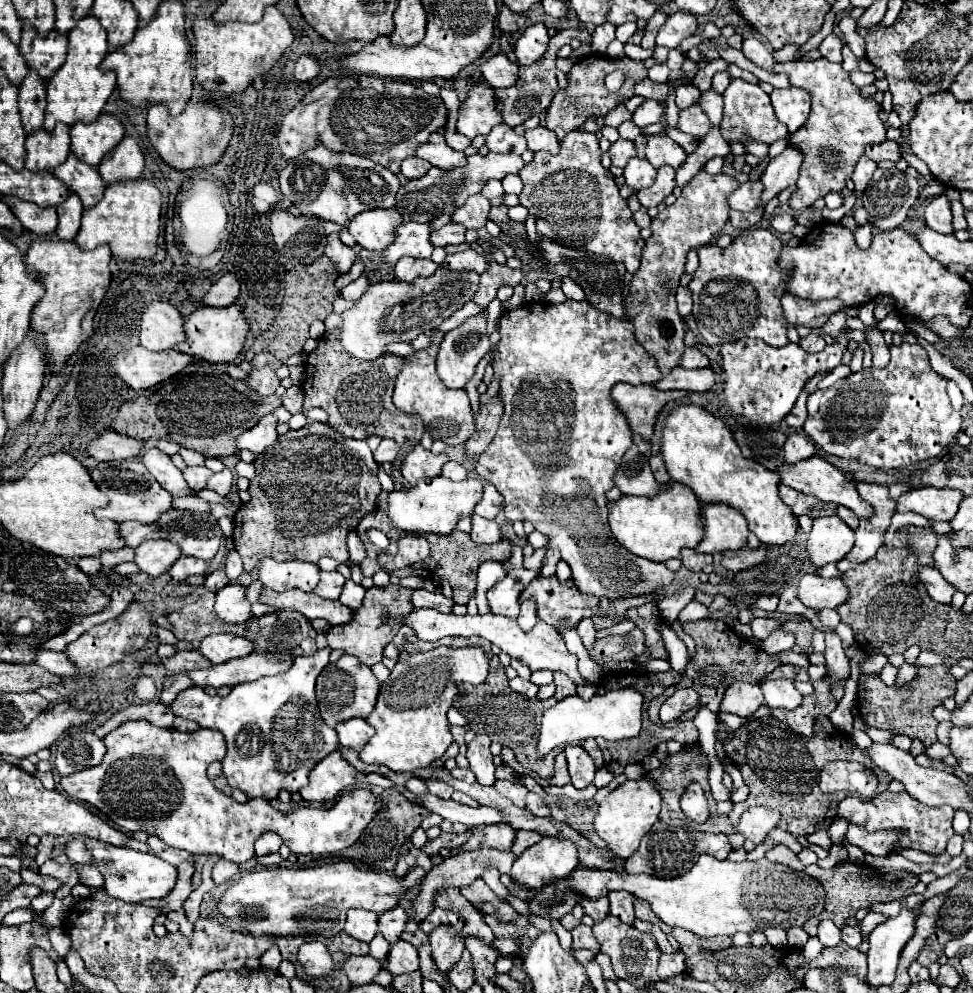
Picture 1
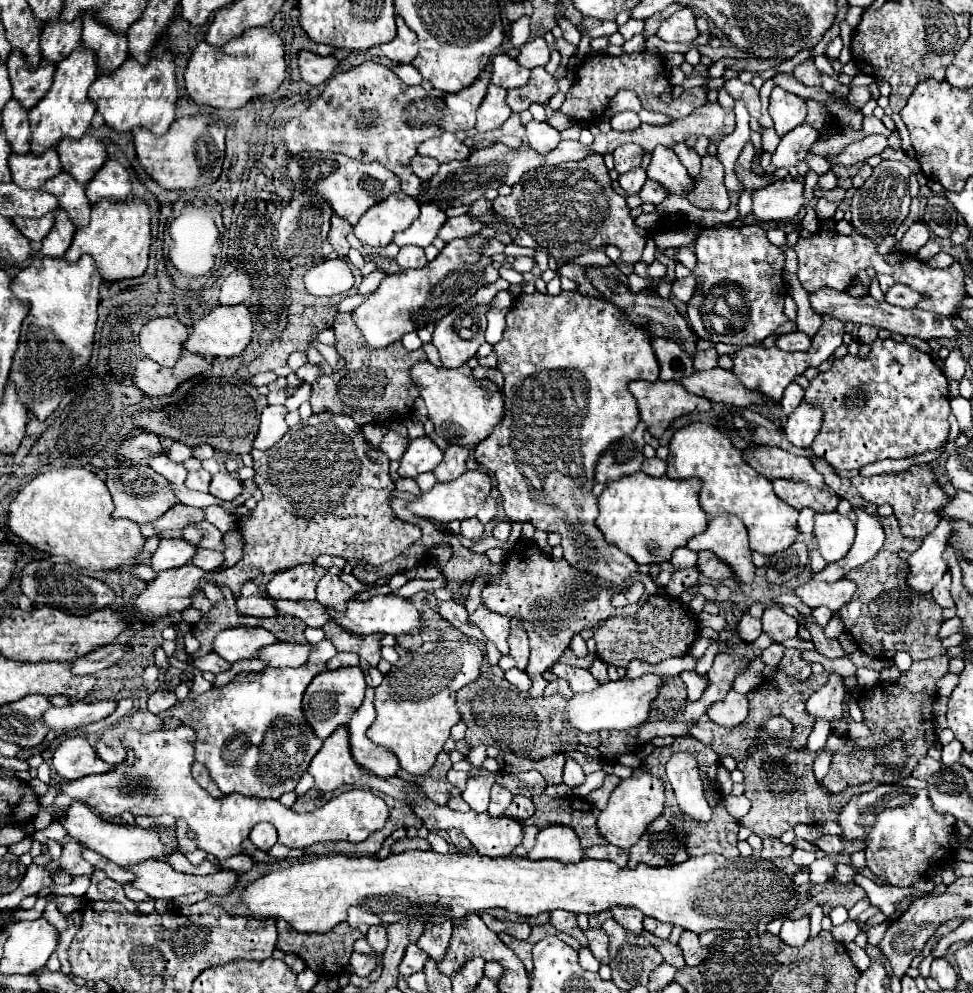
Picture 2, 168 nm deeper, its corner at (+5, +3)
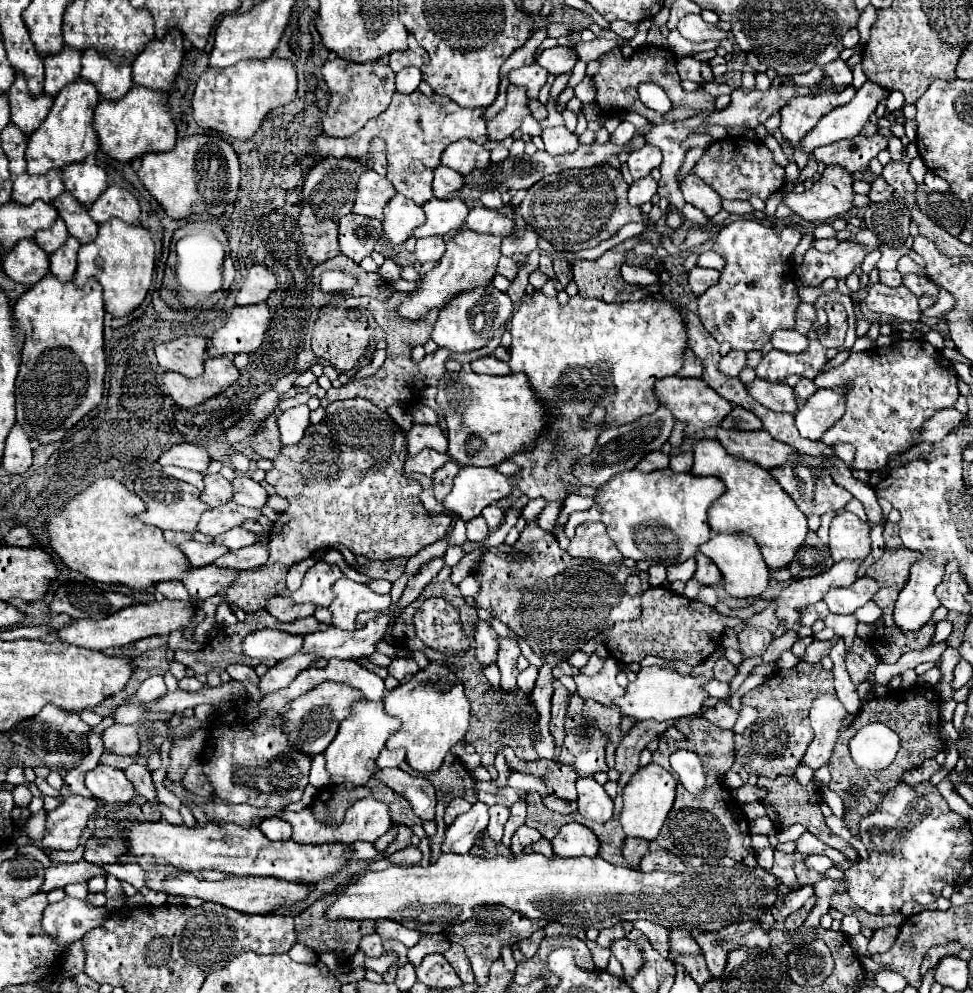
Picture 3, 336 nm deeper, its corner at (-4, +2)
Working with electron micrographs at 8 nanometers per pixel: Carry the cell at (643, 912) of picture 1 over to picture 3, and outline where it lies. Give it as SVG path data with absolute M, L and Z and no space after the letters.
M670 929L670 953L700 953L700 947L688 931Z

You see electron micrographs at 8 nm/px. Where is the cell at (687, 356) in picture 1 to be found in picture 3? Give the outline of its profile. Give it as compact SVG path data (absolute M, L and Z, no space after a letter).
M734 349L728 355L724 355L718 365L718 369L728 377L736 377L744 367L746 367L746 353Z

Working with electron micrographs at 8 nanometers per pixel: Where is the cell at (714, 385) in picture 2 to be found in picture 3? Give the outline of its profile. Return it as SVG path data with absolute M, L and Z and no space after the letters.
M754 379L752 383L746 385L746 391L760 405L764 405L772 411L794 413L798 409L796 395L794 395L792 387L788 387L786 383L770 383L770 381L764 381L764 379Z

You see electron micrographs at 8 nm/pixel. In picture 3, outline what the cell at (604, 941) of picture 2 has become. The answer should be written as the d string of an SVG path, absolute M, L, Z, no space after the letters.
M618 939L612 945L612 955L622 963L624 969L624 977L632 977L634 973L638 973L638 969L642 967L642 955L638 951L638 947L628 941L628 939Z

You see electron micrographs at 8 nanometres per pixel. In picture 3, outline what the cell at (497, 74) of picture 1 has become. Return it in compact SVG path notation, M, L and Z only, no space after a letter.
M536 63L534 65L528 65L528 67L514 69L514 71L508 73L510 83L512 85L518 85L518 87L524 87L530 99L536 99L538 97L538 91L544 87L546 77L548 77L546 69L538 67Z

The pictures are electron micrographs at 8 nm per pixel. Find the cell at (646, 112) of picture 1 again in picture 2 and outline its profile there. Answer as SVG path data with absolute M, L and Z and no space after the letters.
M619 112L617 116L611 118L611 128L617 132L627 132L627 130L635 130L641 126L641 120L635 112Z

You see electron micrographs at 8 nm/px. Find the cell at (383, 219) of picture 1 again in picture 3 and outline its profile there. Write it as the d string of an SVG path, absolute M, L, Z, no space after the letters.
M394 195L384 209L384 221L382 221L384 239L392 245L400 245L412 235L416 227L424 225L424 221L426 215L422 207L418 207L408 197Z

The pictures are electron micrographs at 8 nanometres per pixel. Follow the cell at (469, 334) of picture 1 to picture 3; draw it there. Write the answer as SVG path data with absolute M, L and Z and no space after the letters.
M482 287L482 289L472 289L470 293L458 295L454 301L450 301L446 307L440 309L438 321L432 331L432 339L438 343L438 347L446 347L454 353L466 353L474 349L486 347L486 343L494 337L494 333L508 323L512 317L514 305L510 297L496 287Z

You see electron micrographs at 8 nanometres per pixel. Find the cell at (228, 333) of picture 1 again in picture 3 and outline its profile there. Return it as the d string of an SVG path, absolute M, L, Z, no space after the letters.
M266 303L234 307L228 323L212 335L208 355L218 357L230 353L254 353L264 341L268 321L270 311Z

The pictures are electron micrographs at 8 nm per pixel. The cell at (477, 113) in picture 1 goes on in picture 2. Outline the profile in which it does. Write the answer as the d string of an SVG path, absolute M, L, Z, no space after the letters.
M489 86L489 92L481 104L481 108L477 110L477 126L473 130L467 132L467 136L475 136L477 132L489 132L499 128L509 116L511 116L511 108L505 102L507 90L497 88L497 86Z

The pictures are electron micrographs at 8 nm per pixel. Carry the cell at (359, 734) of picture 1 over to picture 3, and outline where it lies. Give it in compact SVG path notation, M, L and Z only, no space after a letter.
M382 749L376 765L378 769L386 769L386 767L398 767L402 761L404 761L404 749L396 749L396 751Z

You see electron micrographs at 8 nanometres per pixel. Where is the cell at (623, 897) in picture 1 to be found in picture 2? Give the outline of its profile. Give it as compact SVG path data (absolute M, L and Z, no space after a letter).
M613 908L613 918L629 932L641 934L643 932L643 914L637 912L635 908Z

